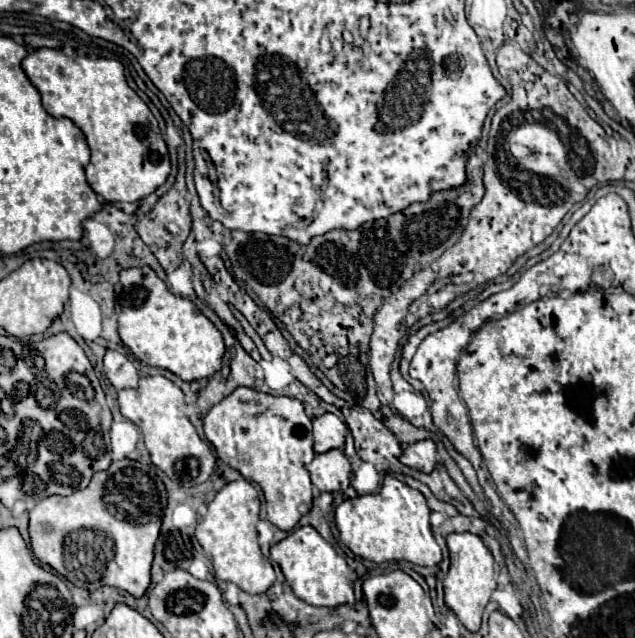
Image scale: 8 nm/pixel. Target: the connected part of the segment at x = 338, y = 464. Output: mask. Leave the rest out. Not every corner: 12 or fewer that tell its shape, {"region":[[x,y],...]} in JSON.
{"region":[[342,449],[316,455],[306,467],[320,491],[346,491],[350,463]]}

